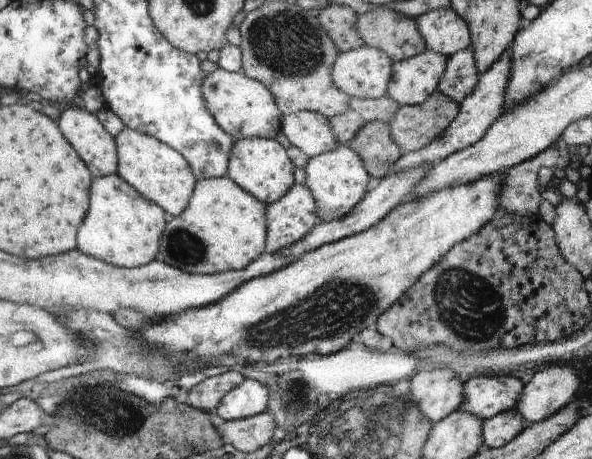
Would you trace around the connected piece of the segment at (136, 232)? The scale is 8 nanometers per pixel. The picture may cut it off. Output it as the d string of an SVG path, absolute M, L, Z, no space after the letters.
M117 174L93 178L88 212L76 235L77 249L112 266L141 267L156 259L168 221L163 209L141 197Z

